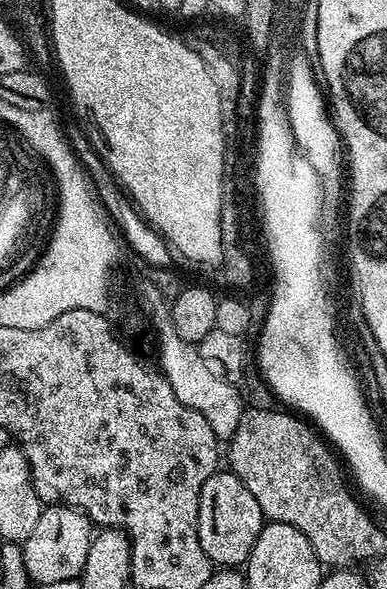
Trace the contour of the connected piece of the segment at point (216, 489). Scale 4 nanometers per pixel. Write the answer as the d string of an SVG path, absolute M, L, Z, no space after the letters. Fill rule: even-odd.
M217 469L216 473L210 476L210 480L202 484L198 504L198 540L202 544L202 552L206 552L208 559L217 567L243 567L265 521L262 508L258 506L257 500L254 500L253 493L230 469Z

